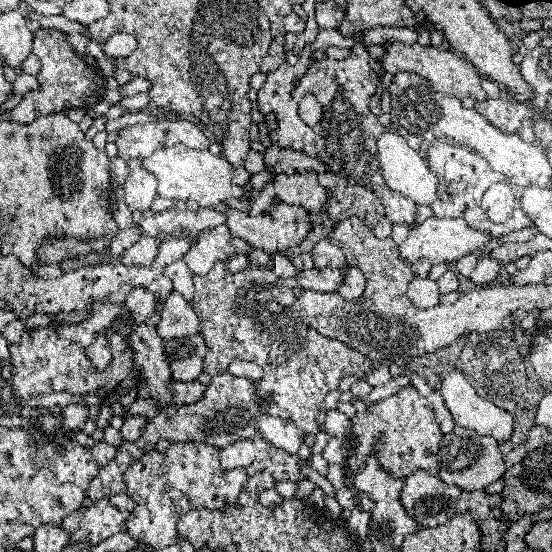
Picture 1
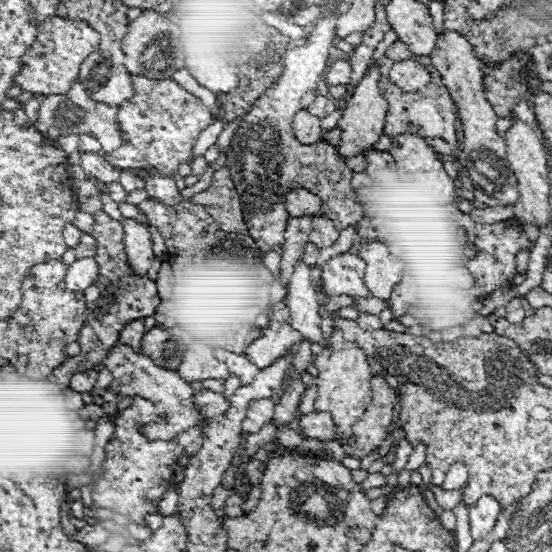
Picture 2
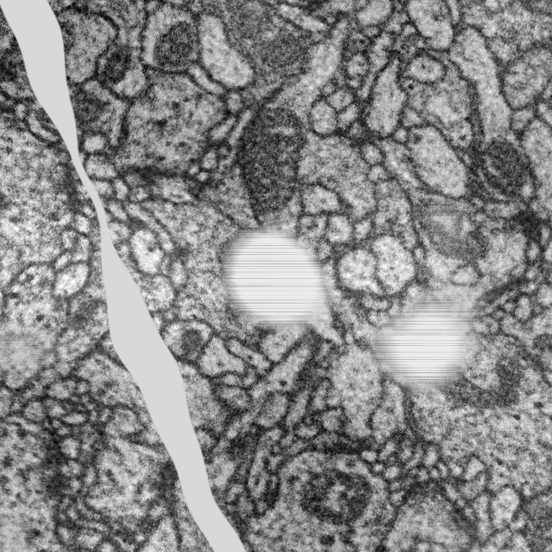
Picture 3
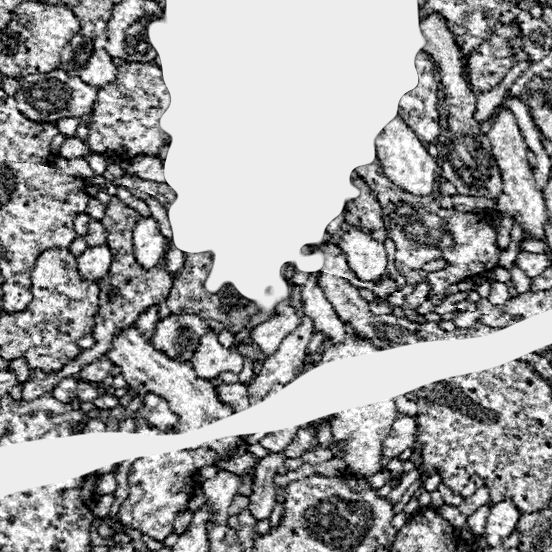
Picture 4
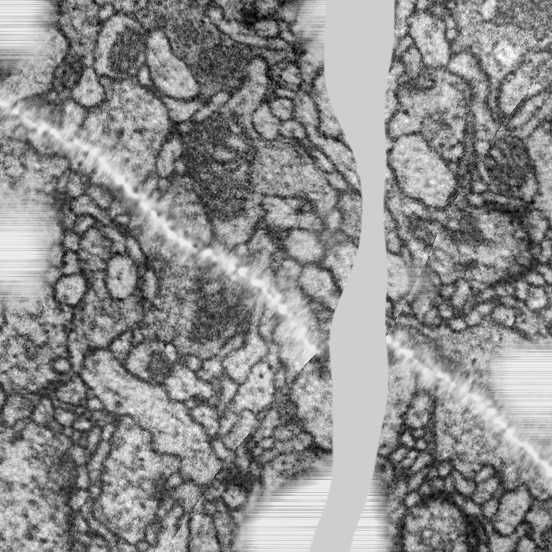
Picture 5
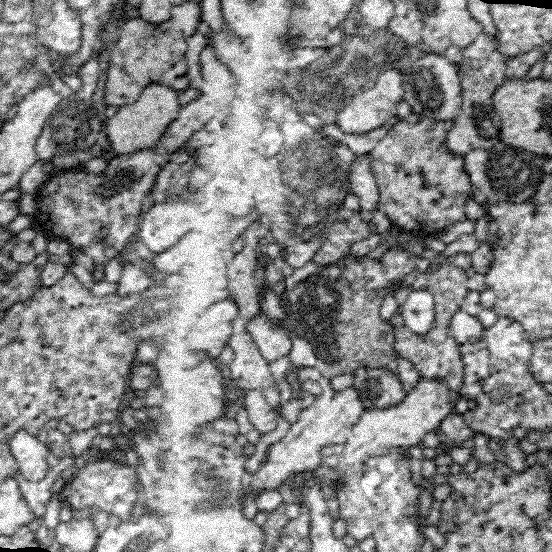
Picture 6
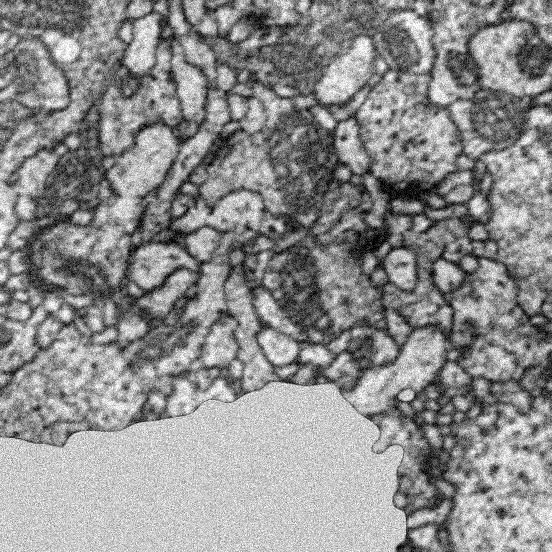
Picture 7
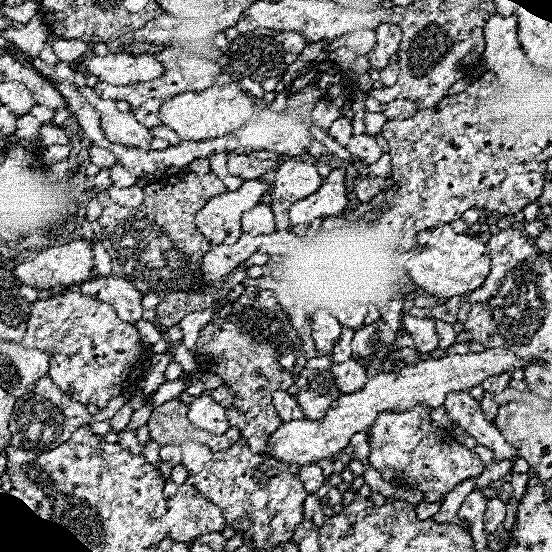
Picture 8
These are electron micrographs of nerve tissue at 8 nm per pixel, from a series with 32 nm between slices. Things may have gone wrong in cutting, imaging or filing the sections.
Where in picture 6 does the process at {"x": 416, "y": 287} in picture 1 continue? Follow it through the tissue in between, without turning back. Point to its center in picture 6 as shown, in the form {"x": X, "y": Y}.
{"x": 268, "y": 143}

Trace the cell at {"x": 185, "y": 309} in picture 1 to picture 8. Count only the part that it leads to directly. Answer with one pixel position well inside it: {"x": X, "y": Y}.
{"x": 350, "y": 376}

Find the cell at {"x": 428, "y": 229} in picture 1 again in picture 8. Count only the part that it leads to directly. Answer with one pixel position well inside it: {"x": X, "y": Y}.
{"x": 120, "y": 127}

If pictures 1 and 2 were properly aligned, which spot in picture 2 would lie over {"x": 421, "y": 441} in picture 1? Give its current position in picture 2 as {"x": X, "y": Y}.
{"x": 160, "y": 98}

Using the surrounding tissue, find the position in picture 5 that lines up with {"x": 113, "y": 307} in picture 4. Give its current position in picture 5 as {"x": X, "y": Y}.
{"x": 85, "y": 332}

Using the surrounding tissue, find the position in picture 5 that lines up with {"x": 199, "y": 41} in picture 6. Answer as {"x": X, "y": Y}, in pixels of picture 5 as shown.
{"x": 409, "y": 53}

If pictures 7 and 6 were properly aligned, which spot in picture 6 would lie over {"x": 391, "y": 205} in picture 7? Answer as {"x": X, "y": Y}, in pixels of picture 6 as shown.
{"x": 394, "y": 245}

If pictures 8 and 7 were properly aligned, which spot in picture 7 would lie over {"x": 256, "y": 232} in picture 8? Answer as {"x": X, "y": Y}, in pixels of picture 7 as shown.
{"x": 214, "y": 247}

